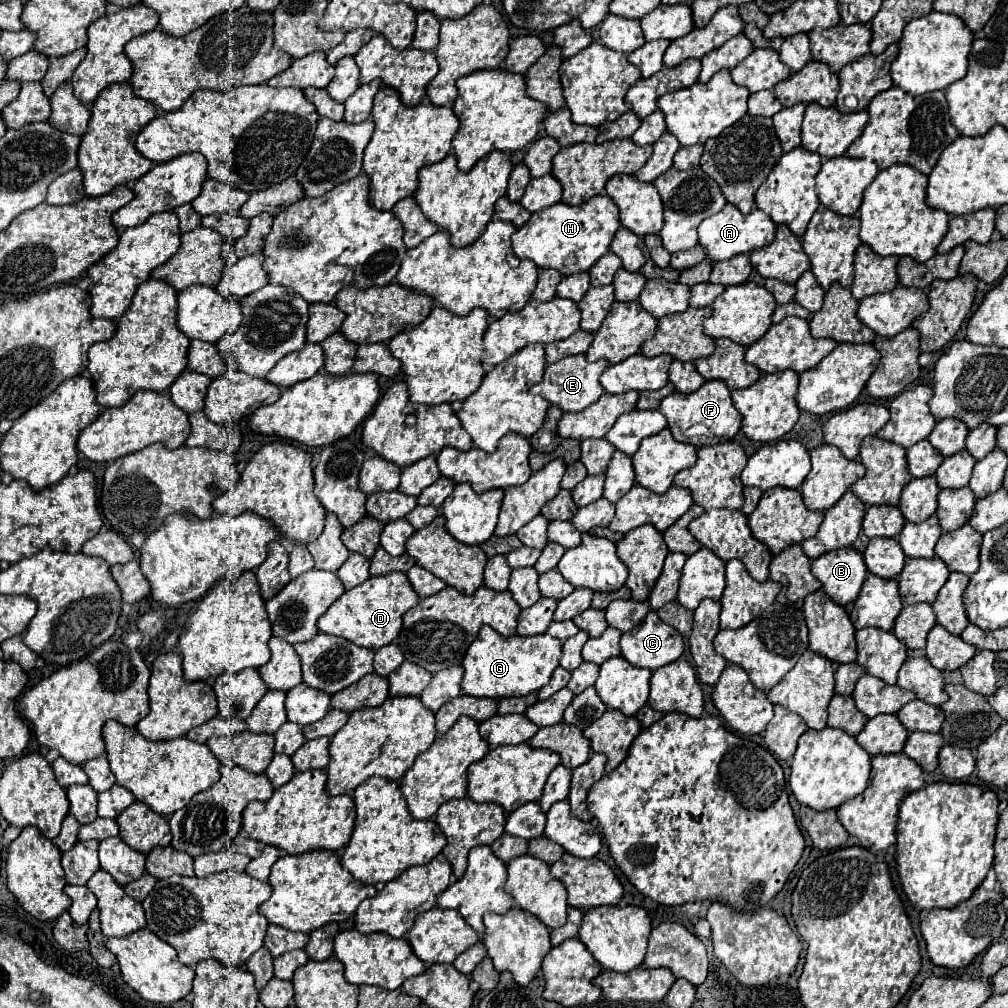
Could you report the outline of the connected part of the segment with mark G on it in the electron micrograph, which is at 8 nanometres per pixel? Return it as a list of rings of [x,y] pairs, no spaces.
[[[483,626],[479,636],[469,646],[463,658],[463,682],[461,692],[475,698],[509,698],[527,696],[537,692],[551,680],[553,670],[561,660],[561,640],[549,634],[539,636],[501,636],[491,626]]]

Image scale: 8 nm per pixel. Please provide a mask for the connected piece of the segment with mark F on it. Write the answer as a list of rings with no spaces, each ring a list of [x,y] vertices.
[[[709,380],[691,394],[673,392],[663,398],[659,408],[667,418],[667,428],[671,430],[673,438],[683,444],[693,444],[695,448],[727,442],[741,430],[741,414],[735,410],[731,392],[727,386],[723,386],[721,380]]]

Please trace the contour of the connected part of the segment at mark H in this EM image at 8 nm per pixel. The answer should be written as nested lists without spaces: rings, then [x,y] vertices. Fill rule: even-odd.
[[[595,196],[579,206],[559,202],[535,212],[529,222],[513,234],[513,254],[517,258],[533,260],[537,268],[555,268],[561,274],[587,272],[609,252],[609,244],[619,226],[619,212],[607,196]]]

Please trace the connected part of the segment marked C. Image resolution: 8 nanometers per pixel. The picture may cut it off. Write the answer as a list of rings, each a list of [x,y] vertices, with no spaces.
[[[651,610],[637,628],[621,636],[621,656],[647,670],[675,662],[683,650],[683,636],[673,626],[661,622],[655,610]]]

